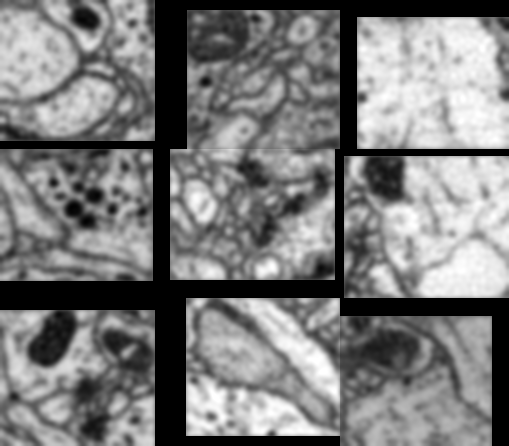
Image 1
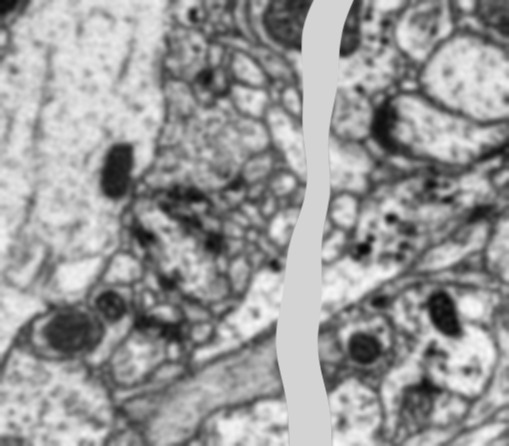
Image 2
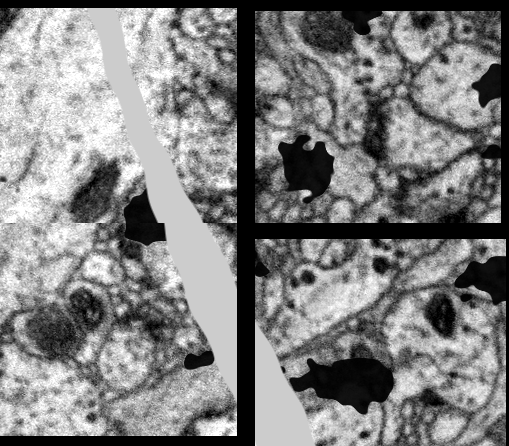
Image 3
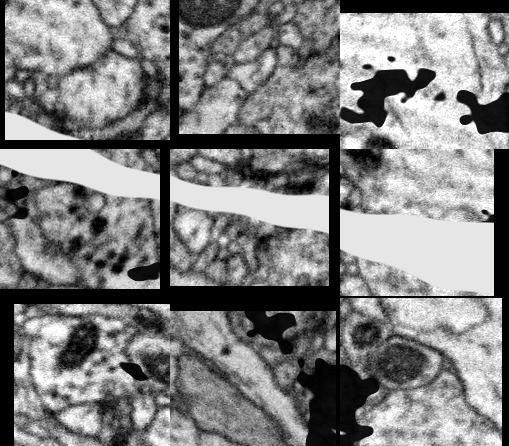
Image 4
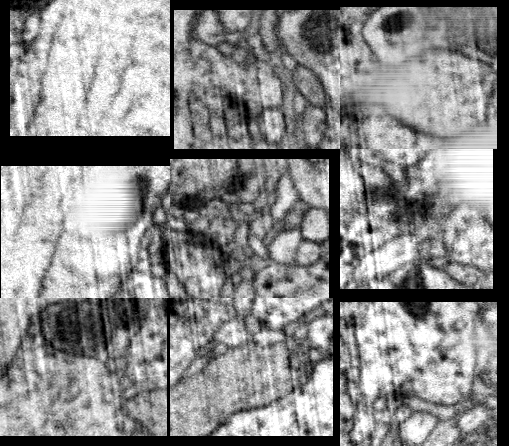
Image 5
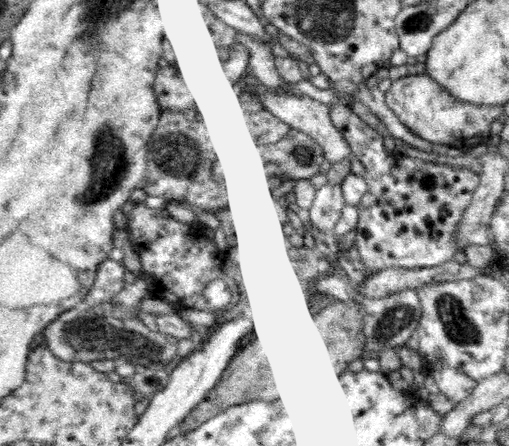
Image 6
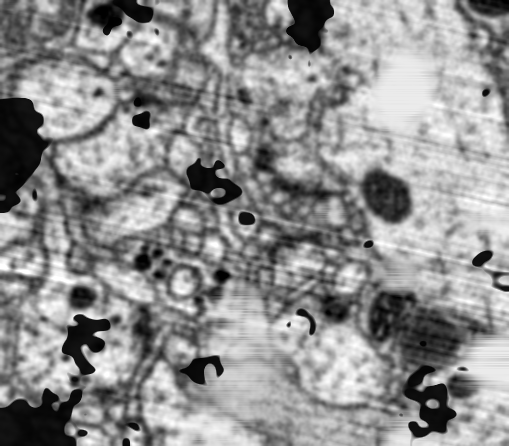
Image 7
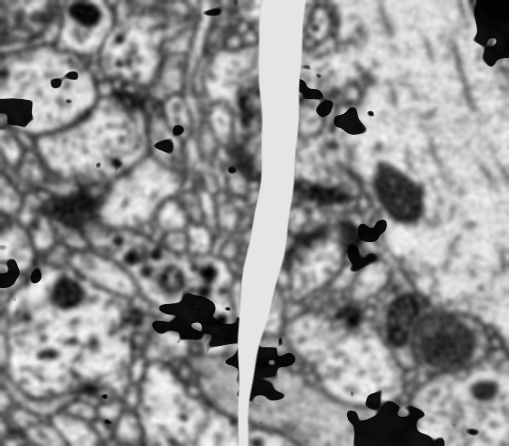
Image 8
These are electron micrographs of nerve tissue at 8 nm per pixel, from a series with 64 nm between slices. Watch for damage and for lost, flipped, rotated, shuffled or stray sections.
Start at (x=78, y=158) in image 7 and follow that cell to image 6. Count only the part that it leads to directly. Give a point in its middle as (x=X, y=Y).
(x=417, y=103)

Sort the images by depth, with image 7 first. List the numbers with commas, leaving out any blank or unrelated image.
7, 8, 5, 3, 2, 4, 1, 6

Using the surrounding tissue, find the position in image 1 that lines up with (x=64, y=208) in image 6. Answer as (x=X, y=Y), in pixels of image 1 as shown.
(x=432, y=209)

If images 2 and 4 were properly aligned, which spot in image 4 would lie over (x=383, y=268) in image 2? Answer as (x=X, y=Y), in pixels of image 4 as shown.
(x=125, y=282)

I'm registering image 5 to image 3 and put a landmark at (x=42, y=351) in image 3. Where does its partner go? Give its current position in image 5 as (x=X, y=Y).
(x=71, y=345)

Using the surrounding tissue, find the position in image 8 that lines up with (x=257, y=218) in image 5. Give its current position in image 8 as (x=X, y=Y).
(x=227, y=206)

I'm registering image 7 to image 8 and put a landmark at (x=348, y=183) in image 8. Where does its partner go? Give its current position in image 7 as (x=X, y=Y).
(x=332, y=180)

